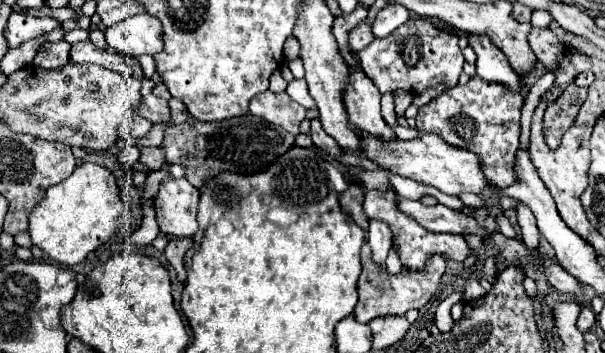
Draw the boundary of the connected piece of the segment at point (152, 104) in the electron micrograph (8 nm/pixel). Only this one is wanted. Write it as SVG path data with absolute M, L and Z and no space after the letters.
M144 78L144 84L142 84L142 104L138 108L138 116L144 116L146 120L150 120L152 124L158 124L158 122L170 122L170 108L168 108L168 102L162 100L162 98L156 98L150 90L152 90L154 82Z

